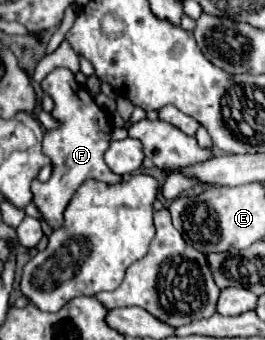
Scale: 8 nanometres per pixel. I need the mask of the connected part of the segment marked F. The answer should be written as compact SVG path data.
M54 68L44 80L42 80L42 90L54 100L54 112L52 116L60 122L64 122L58 130L48 130L44 134L42 150L46 156L50 156L54 164L52 178L48 182L40 182L38 178L32 182L32 194L38 210L42 212L42 218L48 222L52 230L62 226L62 216L72 200L72 194L88 180L100 180L104 184L120 184L124 182L122 176L114 174L106 162L104 162L104 152L108 150L110 144L110 132L112 132L112 120L108 114L96 106L94 98L88 94L86 88L82 88L76 80L74 74L68 68Z

